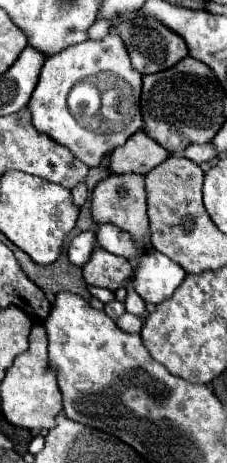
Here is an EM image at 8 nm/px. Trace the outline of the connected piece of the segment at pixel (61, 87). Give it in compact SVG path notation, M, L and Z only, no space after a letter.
M109 33L105 39L101 41L83 41L77 45L69 45L67 49L55 53L53 57L47 57L39 75L39 83L31 95L29 101L29 111L31 111L31 123L39 133L45 133L47 137L51 137L53 141L57 141L59 145L67 147L79 161L83 161L89 167L97 167L101 163L101 159L111 153L115 147L123 145L135 131L143 129L143 117L141 111L135 113L135 117L131 119L131 123L127 123L119 133L111 133L111 135L97 135L89 129L85 129L83 125L77 123L77 119L69 113L67 107L67 95L73 89L71 85L93 77L97 73L115 73L117 77L121 77L123 81L127 81L131 85L133 91L133 103L139 101L139 93L141 93L141 75L137 71L133 71L131 61L129 61L129 53L125 51L125 45L121 43L121 37L115 33Z

